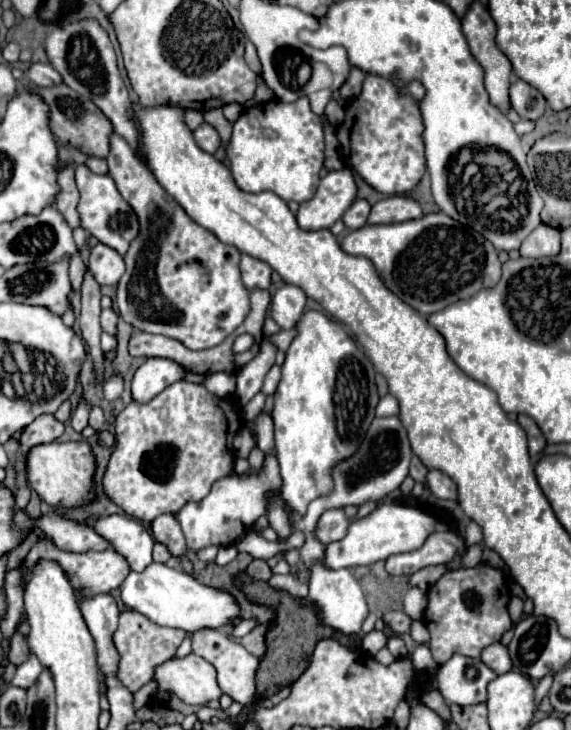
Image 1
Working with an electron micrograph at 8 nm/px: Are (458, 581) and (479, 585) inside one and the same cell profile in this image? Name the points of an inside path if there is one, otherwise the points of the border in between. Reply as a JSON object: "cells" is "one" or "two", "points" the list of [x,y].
{"cells":"one","points":[[460,575]]}

